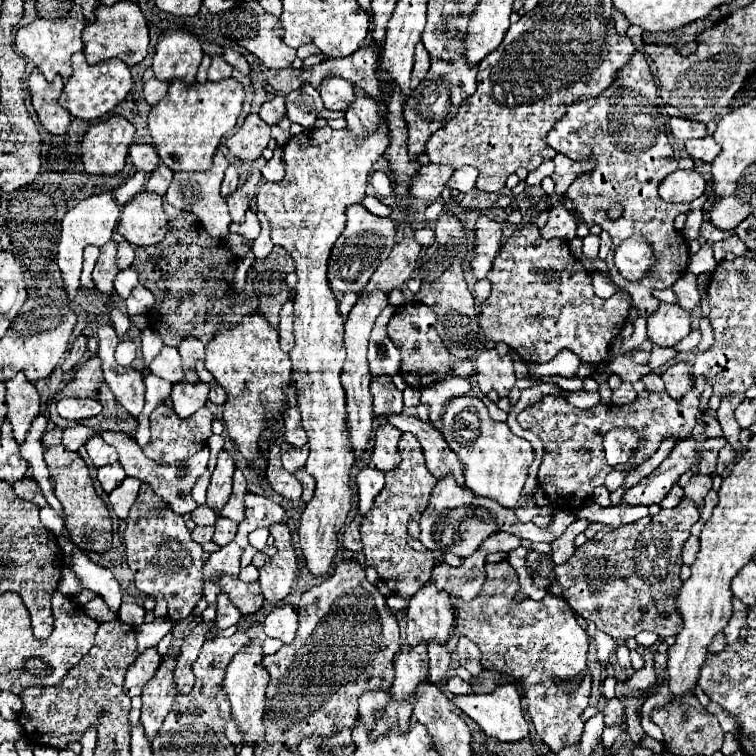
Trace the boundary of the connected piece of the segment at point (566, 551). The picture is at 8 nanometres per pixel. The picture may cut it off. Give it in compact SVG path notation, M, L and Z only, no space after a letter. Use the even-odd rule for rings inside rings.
M579 518L577 522L573 522L557 540L551 542L551 558L555 564L565 564L573 552L575 552L575 536L581 534L587 528L589 520Z

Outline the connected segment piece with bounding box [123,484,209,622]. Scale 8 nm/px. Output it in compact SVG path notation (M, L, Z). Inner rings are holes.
M141 484L139 496L127 516L127 528L123 536L127 564L135 574L137 590L149 594L151 598L165 598L169 604L169 618L173 622L187 618L203 598L201 570L209 554L191 538L191 530L185 526L183 516L171 512L167 502L153 494L149 484ZM161 508L163 514L159 514Z

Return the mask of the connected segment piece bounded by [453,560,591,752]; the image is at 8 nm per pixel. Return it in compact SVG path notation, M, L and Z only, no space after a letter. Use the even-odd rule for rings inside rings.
M507 560L485 564L485 568L485 584L473 600L463 602L453 598L457 634L467 636L479 646L483 668L509 674L521 684L535 730L553 752L579 744L583 734L581 712L589 706L591 696L591 674L587 674L589 638L585 630L577 624L569 604L551 592L547 592L541 602L515 602L519 582L517 572L507 564ZM553 676L563 682L581 678L581 684L577 690L565 694L553 682Z

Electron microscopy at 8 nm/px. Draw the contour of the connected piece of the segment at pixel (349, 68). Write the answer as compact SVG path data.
M365 46L347 58L327 58L321 64L305 68L299 74L299 78L303 84L319 88L325 78L339 76L339 78L349 80L355 88L361 88L365 92L365 96L373 98L379 104L381 102L381 98L379 98L381 88L379 88L377 76L375 76L377 56L379 56L379 48Z

